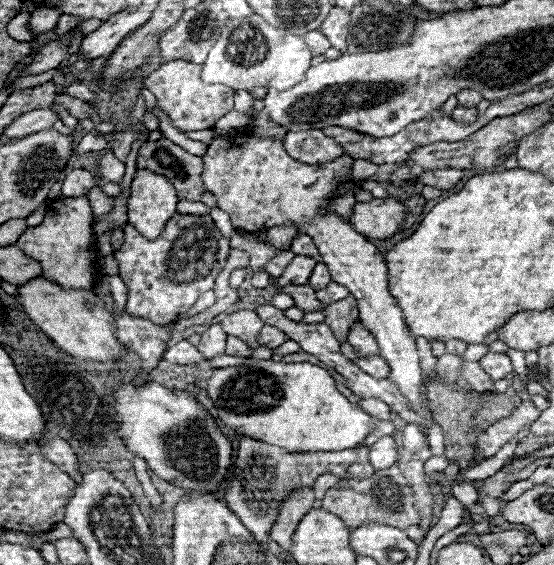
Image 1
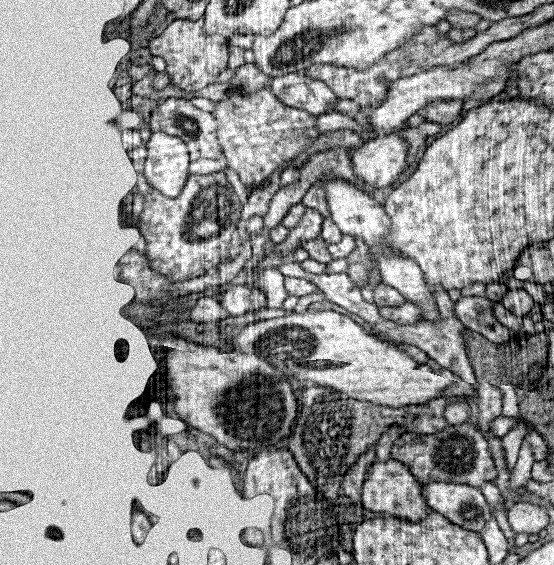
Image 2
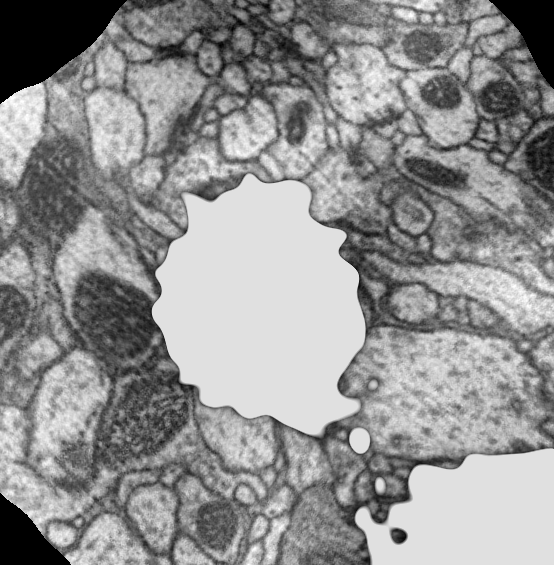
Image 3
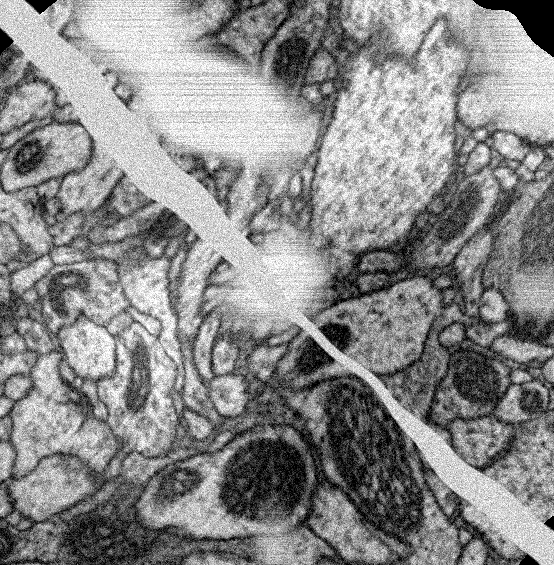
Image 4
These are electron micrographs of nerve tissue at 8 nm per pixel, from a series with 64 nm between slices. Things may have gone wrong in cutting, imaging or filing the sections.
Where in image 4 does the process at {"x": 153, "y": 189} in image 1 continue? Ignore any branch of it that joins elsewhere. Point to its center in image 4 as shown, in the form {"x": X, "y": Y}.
{"x": 88, "y": 348}

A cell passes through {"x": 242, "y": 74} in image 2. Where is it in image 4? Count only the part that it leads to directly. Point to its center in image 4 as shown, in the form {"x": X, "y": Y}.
{"x": 64, "y": 232}

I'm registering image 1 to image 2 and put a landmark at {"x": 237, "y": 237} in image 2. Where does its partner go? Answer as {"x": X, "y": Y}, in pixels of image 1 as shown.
{"x": 218, "y": 284}

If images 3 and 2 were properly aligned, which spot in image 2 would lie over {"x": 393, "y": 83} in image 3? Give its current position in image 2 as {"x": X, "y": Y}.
{"x": 207, "y": 29}

